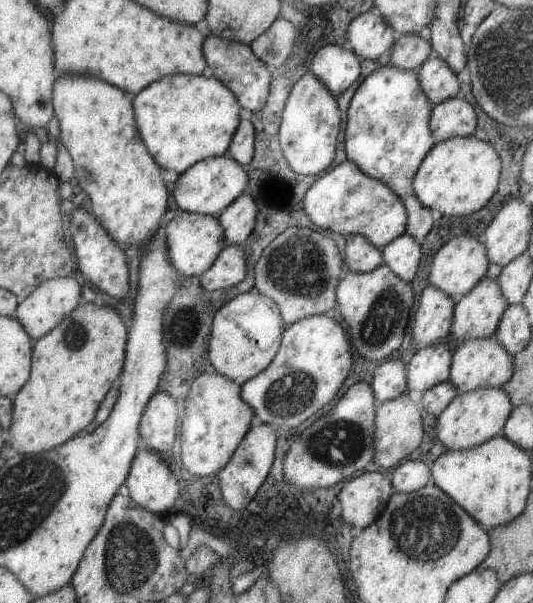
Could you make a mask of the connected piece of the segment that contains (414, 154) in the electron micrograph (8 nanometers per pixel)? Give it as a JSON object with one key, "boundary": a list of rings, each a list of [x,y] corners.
{"boundary":[[[390,64],[381,65],[362,80],[350,99],[344,130],[345,155],[366,176],[382,181],[400,198],[407,214],[405,232],[416,242],[422,243],[424,236],[432,228],[434,218],[432,218],[430,209],[422,206],[415,197],[411,185],[415,172],[420,166],[424,155],[435,142],[437,143],[450,137],[473,136],[476,123],[477,116],[475,115],[475,110],[471,104],[466,102],[466,99],[447,98],[432,106],[420,88],[416,70],[397,69],[396,66]]]}

